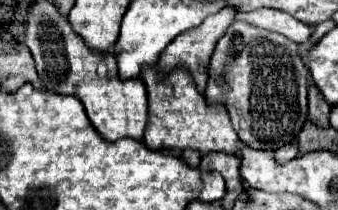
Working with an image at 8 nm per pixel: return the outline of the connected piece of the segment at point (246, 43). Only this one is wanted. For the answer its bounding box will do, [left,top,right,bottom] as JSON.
[205,20,307,152]

